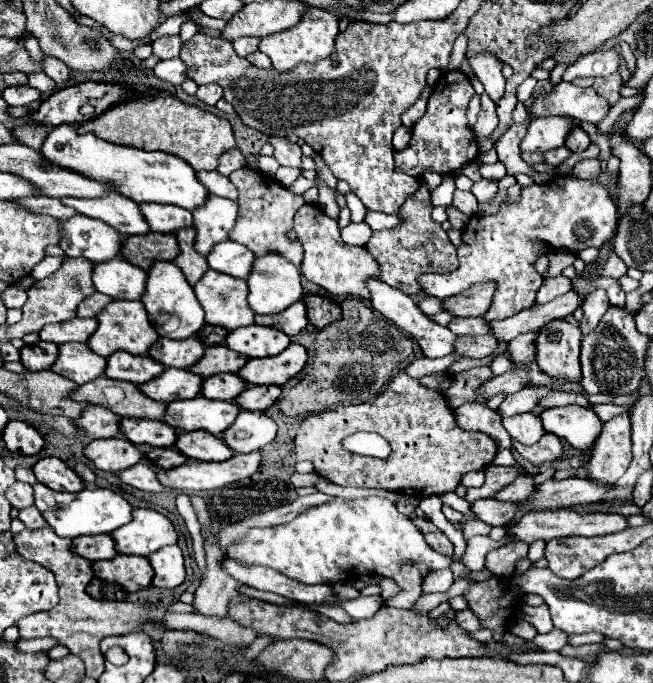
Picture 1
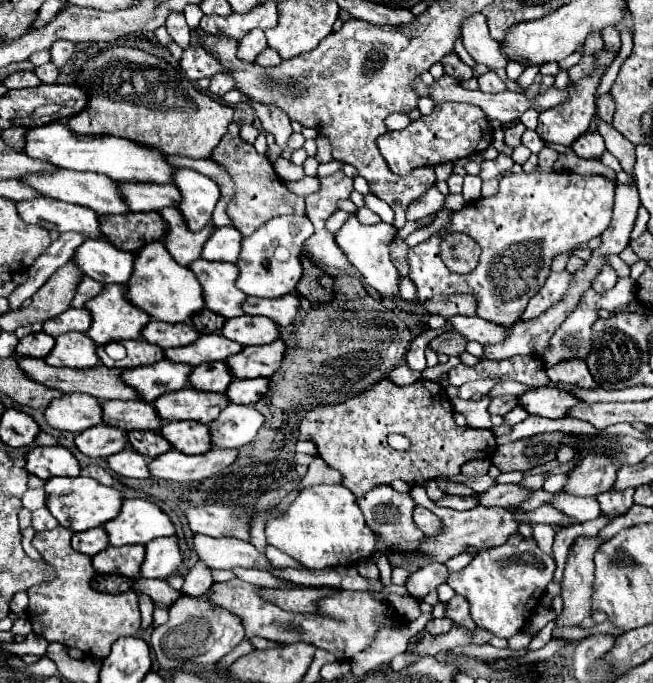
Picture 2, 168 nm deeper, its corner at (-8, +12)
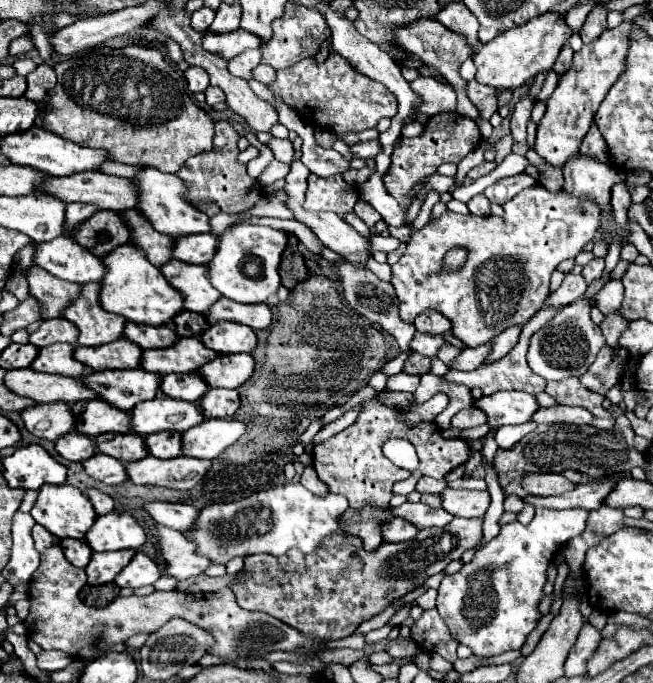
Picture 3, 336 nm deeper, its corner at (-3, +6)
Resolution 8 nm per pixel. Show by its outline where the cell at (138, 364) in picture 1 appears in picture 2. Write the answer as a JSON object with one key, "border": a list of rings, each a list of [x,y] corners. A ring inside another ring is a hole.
{"border":[[[139,338],[139,340],[121,340],[121,344],[127,348],[127,356],[123,360],[111,360],[107,354],[105,354],[105,348],[103,346],[97,346],[97,356],[101,358],[101,362],[109,368],[137,368],[137,366],[149,366],[149,364],[155,364],[159,360],[165,358],[163,354],[163,348],[155,346],[155,344],[147,344],[147,340]]]}

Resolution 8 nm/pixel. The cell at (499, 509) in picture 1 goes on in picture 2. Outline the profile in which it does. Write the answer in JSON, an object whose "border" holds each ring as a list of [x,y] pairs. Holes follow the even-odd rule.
{"border":[[[445,496],[437,504],[445,508],[455,508],[455,510],[469,510],[479,506],[479,498],[477,496]]]}

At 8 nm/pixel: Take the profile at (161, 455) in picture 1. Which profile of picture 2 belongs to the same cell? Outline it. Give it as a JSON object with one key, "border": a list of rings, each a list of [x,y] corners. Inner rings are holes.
{"border":[[[135,430],[135,432],[129,432],[127,436],[129,436],[129,444],[147,458],[157,458],[157,456],[169,452],[169,448],[171,448],[171,444],[157,432]]]}

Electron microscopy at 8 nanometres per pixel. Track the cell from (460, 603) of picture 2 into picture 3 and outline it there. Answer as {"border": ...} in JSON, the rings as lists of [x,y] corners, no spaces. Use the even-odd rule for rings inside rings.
{"border":[[[436,608],[424,610],[422,616],[412,624],[410,634],[412,634],[412,640],[420,646],[420,650],[424,648],[430,654],[440,654],[448,662],[456,660],[458,642],[450,638],[450,632],[446,630],[446,624],[442,622],[442,618],[438,618]]]}

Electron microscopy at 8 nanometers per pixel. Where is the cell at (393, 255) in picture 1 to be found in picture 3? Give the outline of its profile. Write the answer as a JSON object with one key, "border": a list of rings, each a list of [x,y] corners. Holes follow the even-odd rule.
{"border":[[[462,248],[450,250],[448,256],[446,256],[446,262],[444,262],[446,264],[446,270],[458,270],[462,266],[464,258],[466,258],[466,250],[462,250]]]}

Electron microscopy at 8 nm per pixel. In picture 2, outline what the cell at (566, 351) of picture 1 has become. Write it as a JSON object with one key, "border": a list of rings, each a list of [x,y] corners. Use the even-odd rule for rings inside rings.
{"border":[[[581,358],[563,360],[563,362],[547,368],[547,376],[549,376],[549,380],[573,382],[573,384],[577,384],[581,388],[597,388],[593,376],[589,374],[589,368],[587,368],[585,360],[581,360]]]}

